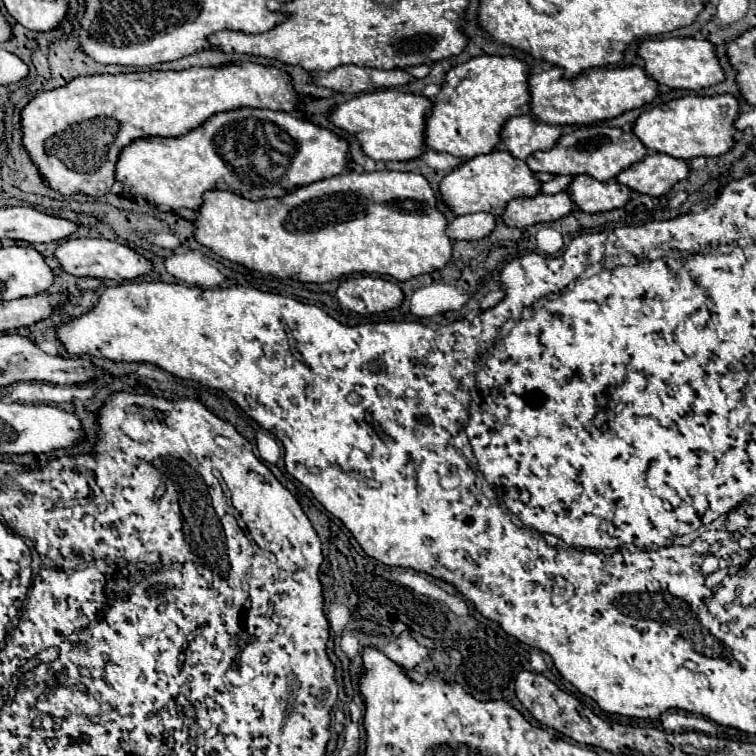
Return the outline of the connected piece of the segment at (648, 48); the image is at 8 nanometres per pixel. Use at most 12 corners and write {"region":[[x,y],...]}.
{"region":[[645,39],[645,73],[697,91],[725,79],[705,39]]}

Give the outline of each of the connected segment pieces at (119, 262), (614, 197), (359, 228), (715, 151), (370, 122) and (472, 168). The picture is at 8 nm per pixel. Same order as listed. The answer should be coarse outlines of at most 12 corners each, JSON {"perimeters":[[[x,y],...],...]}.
{"perimeters":[[[69,239],[55,249],[65,273],[131,281],[151,263],[107,239]],[[577,175],[567,195],[581,211],[623,207],[631,191],[617,181]],[[343,173],[247,201],[193,237],[273,277],[407,281],[451,259],[417,173]],[[687,95],[643,111],[633,133],[685,161],[723,155],[731,95]],[[393,89],[329,109],[375,161],[425,151],[431,99]],[[507,149],[477,155],[439,185],[455,215],[535,197],[539,181]]]}

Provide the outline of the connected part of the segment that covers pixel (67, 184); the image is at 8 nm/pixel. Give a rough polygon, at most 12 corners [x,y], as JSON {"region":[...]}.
{"region":[[259,63],[75,77],[21,111],[45,187],[105,197],[125,145],[297,109]]}

